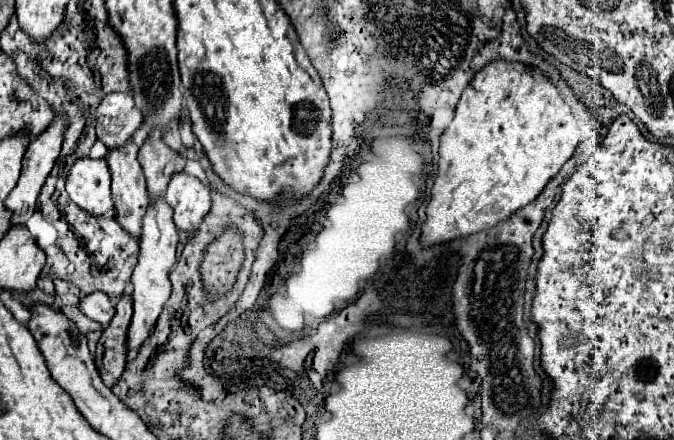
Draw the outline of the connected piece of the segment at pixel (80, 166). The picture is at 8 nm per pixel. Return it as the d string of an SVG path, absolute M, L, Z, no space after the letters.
M77 159L65 185L71 201L91 217L115 213L111 201L111 173L105 159Z

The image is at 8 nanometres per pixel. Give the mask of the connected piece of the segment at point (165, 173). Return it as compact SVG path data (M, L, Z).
M159 137L147 139L139 149L139 163L147 177L149 203L153 205L169 185L169 179L175 173L181 173L185 167L185 157L167 147Z

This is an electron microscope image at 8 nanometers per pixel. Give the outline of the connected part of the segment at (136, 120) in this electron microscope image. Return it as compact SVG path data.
M109 93L95 111L95 123L97 137L107 145L107 149L115 149L139 129L141 111L135 109L129 93Z

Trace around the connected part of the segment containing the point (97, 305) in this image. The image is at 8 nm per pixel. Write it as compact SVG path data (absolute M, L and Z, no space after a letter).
M99 291L81 297L81 299L79 299L79 311L81 311L85 317L89 317L89 319L93 319L93 321L99 321L99 323L103 323L103 325L107 325L107 323L111 321L113 313L115 313L109 297L107 297L105 293L99 293Z

